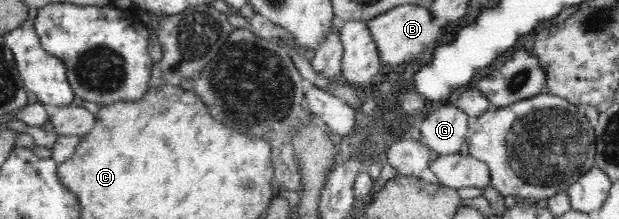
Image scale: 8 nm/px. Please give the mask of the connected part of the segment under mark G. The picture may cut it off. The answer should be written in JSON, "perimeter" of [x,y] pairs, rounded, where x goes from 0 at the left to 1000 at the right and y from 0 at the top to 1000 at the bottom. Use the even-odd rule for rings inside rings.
{"perimeter":[[[727,457],[679,557],[682,648],[709,708],[737,703],[754,648],[759,562],[761,543]]]}

